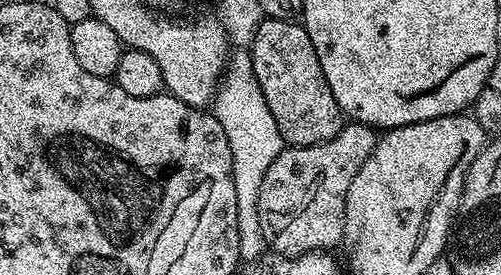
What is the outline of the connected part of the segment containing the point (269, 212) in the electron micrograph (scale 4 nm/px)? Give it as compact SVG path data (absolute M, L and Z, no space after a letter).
M351 121L343 125L340 133L331 142L315 146L286 146L272 160L272 168L264 172L264 184L260 184L258 215L263 238L274 246L274 254L283 258L296 258L301 254L330 252L341 243L344 236L344 208L348 188L358 169L368 160L372 148L377 144L379 135L375 127L363 126L361 122Z

